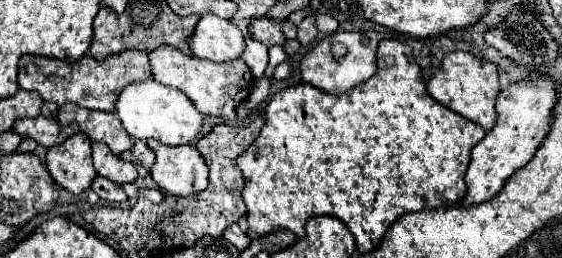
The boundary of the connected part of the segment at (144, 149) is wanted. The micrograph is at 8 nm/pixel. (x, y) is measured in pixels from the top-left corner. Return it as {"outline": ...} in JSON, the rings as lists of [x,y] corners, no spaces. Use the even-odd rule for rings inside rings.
{"outline":[[[134,140],[134,146],[130,150],[126,150],[126,152],[122,152],[120,158],[126,160],[126,162],[142,164],[146,168],[150,168],[154,164],[154,152],[148,148],[146,142],[138,142],[138,140]]]}

